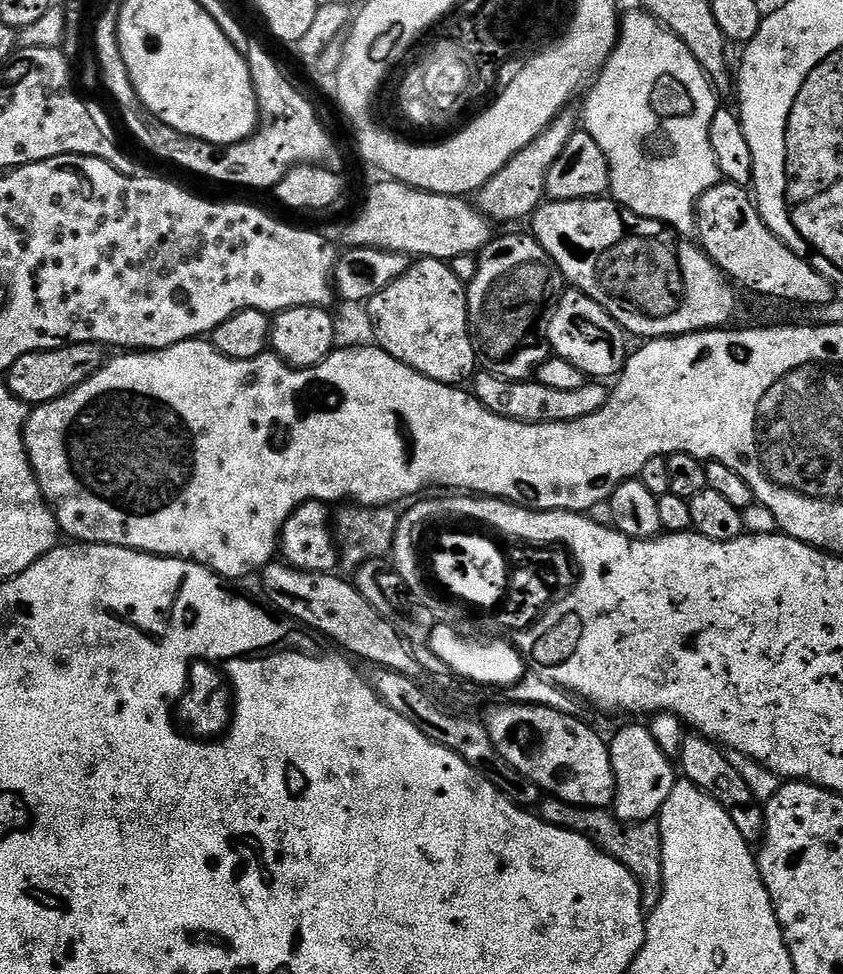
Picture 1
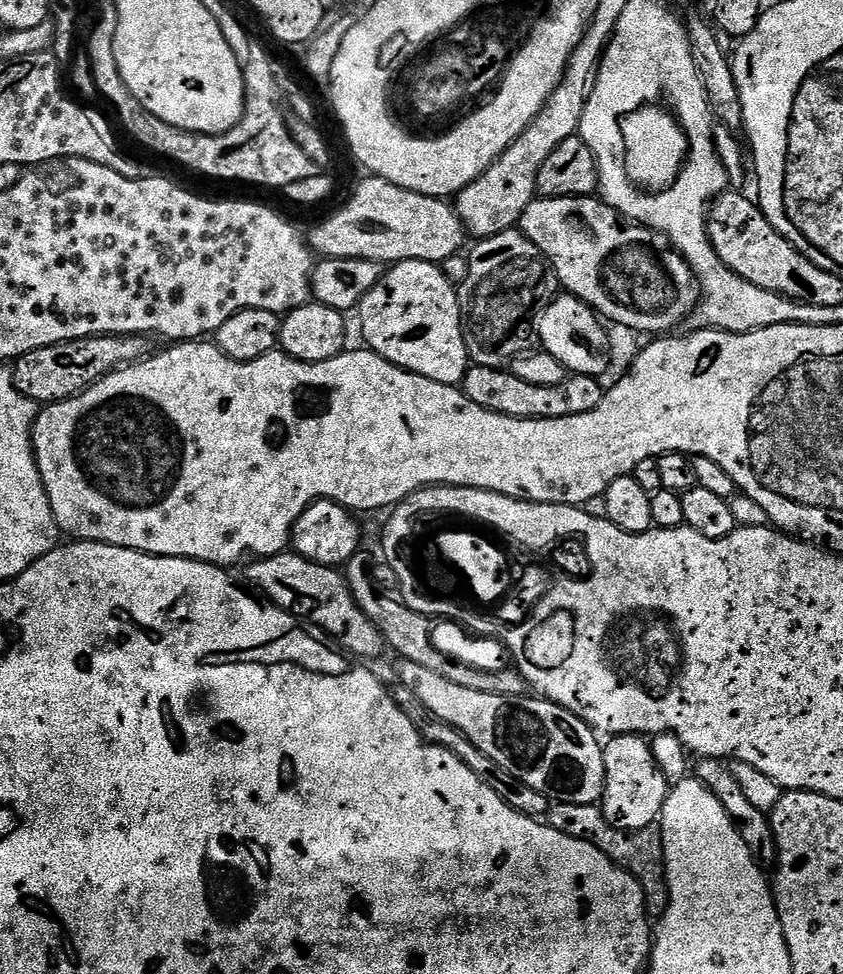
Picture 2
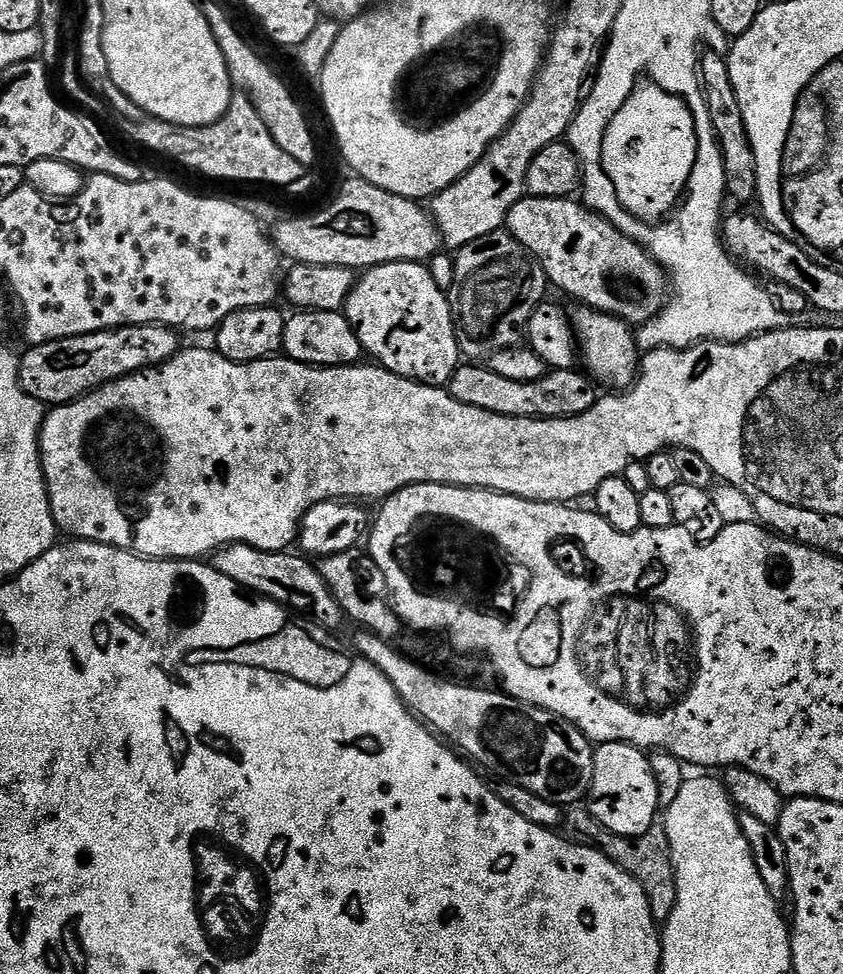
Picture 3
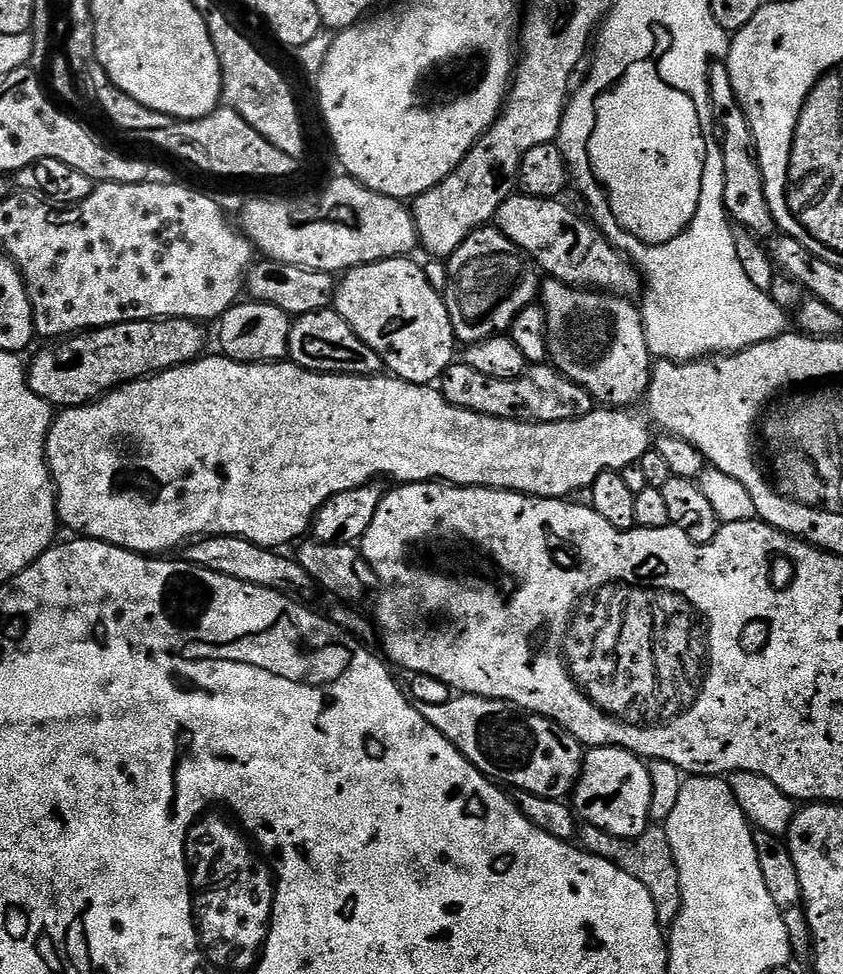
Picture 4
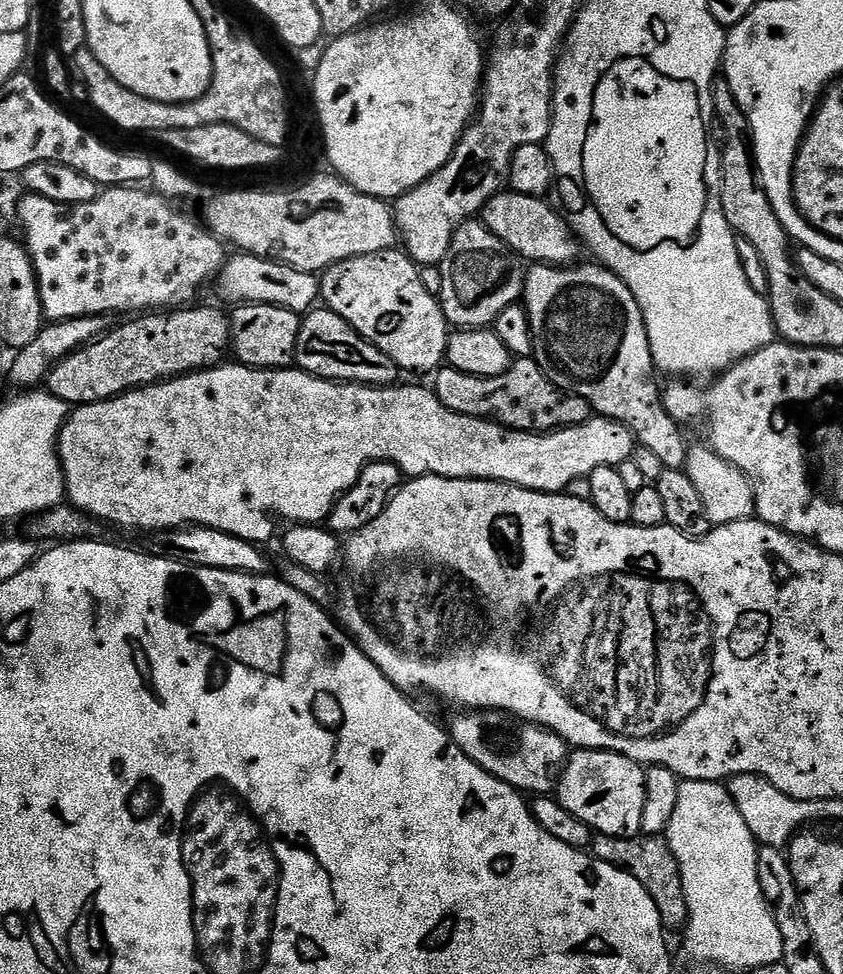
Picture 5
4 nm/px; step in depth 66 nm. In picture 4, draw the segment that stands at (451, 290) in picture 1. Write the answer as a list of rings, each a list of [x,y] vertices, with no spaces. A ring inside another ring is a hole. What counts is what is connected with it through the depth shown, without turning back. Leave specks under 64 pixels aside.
[[[396,256],[393,260],[379,260],[348,269],[336,285],[334,310],[347,322],[350,330],[354,330],[354,334],[358,334],[358,338],[382,358],[385,369],[398,380],[435,385],[457,359],[458,341],[443,295],[430,286],[423,267],[419,263],[416,265],[412,258]]]

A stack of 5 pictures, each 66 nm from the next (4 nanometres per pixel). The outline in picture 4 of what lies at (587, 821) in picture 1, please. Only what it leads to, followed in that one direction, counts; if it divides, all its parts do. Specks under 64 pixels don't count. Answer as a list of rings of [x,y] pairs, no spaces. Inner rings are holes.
[[[584,824],[579,829],[578,840],[585,852],[618,865],[626,874],[630,874],[630,878],[638,878],[638,882],[642,882],[642,886],[650,890],[650,898],[654,898],[654,910],[658,914],[660,925],[671,926],[676,921],[682,906],[680,875],[674,862],[674,854],[670,850],[667,827],[650,826],[638,838],[627,840],[614,834],[606,834],[606,830],[595,828],[593,824]]]

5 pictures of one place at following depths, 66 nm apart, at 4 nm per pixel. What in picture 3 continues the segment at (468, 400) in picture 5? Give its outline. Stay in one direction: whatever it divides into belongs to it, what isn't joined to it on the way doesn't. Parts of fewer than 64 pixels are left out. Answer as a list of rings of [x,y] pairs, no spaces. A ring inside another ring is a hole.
[[[461,363],[446,385],[447,392],[458,402],[466,402],[466,406],[478,406],[487,412],[514,418],[561,420],[586,414],[586,410],[593,408],[598,399],[597,381],[583,371],[557,368],[545,371],[544,376],[534,382],[514,382],[514,378],[501,378],[487,366],[480,365],[479,368],[476,364],[479,363]]]

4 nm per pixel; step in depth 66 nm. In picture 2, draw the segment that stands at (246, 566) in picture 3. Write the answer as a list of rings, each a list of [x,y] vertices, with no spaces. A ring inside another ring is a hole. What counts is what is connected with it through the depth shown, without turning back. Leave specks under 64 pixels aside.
[[[291,550],[280,552],[277,556],[261,556],[249,564],[252,565],[248,568],[247,583],[267,603],[285,608],[305,625],[321,628],[324,635],[335,641],[349,657],[361,656],[364,659],[361,661],[372,662],[368,660],[376,660],[386,652],[380,627],[366,618],[353,599],[345,577],[337,569],[310,562]]]

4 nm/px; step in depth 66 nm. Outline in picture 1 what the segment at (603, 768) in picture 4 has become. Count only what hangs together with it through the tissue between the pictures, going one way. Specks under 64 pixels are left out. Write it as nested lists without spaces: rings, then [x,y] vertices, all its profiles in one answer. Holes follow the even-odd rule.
[[[632,723],[636,724],[626,725],[610,740],[608,753],[616,783],[614,815],[625,824],[641,824],[644,820],[656,820],[659,817],[666,798],[670,798],[670,790],[674,790],[678,772],[670,757],[662,751],[658,742],[654,742],[651,727],[644,725],[643,728],[640,725],[643,723]]]

